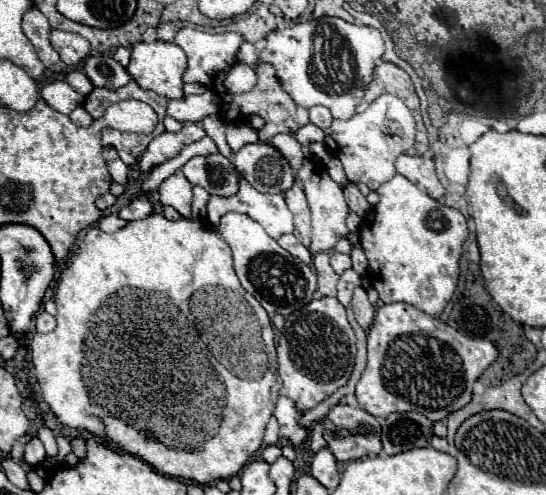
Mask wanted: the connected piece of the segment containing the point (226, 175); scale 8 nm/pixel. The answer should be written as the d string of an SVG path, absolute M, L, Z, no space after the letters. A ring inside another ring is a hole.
M221 154L191 158L183 166L183 174L191 184L205 188L213 196L233 196L239 190L239 172Z

